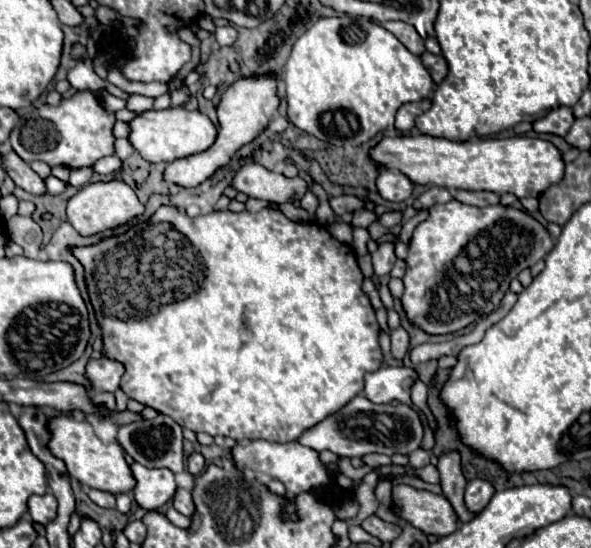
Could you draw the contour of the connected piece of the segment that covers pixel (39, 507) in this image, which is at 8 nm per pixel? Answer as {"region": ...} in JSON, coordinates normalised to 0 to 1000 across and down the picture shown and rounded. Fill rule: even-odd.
{"region":[[[86,901],[49,909],[49,942],[56,953],[66,953],[73,960],[95,943],[96,929],[96,912]]]}

